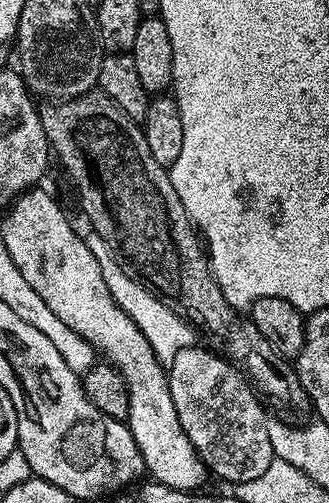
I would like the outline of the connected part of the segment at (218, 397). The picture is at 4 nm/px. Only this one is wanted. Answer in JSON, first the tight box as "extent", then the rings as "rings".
{"extent":[167,343,275,486],"rings":[[[195,343],[186,349],[178,349],[168,362],[167,372],[171,399],[178,409],[183,431],[213,477],[222,477],[236,486],[247,483],[247,479],[256,479],[258,475],[263,475],[263,471],[267,471],[267,467],[271,467],[275,458],[268,434],[270,418],[265,417],[266,406],[248,380],[224,356],[216,357],[211,350],[200,349],[200,344]]]}

